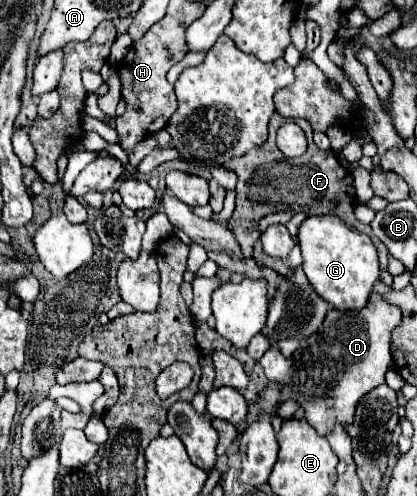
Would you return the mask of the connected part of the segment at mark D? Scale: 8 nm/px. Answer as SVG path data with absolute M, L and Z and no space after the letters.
M373 294L363 310L329 310L319 336L313 334L307 338L293 358L287 360L279 350L269 348L259 364L269 380L283 384L283 398L297 400L305 408L305 420L325 436L335 420L341 424L351 422L359 398L385 382L383 376L391 368L391 334L399 322L399 306Z

